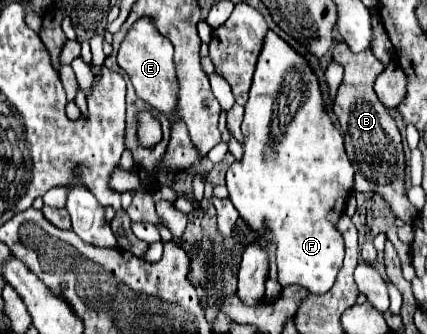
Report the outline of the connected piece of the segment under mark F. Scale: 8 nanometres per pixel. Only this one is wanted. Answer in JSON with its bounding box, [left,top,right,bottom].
[226,30,354,294]

